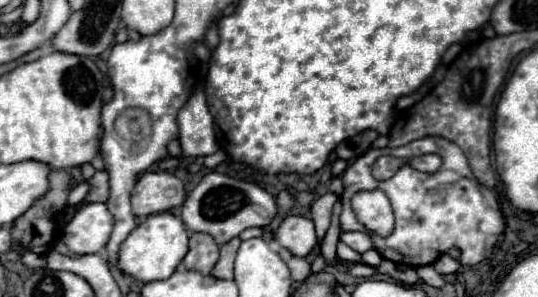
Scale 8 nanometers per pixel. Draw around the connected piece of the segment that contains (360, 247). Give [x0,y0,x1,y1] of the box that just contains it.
[340,232,374,254]

